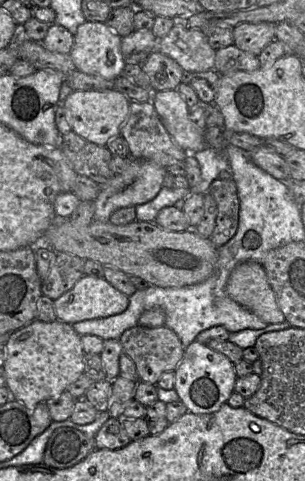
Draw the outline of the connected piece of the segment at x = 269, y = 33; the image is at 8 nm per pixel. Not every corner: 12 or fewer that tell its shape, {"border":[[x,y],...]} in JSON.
{"border":[[241,23],[234,44],[258,56],[276,37],[276,23]]}

